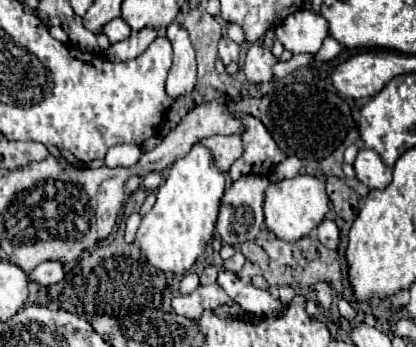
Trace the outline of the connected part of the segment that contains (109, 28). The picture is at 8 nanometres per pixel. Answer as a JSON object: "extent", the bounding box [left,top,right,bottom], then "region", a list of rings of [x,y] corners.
{"extent":[102,17,130,43],"region":[[[116,17],[108,25],[104,25],[102,33],[110,39],[110,43],[118,43],[118,41],[124,41],[130,37],[130,27],[122,21],[122,17]]]}

